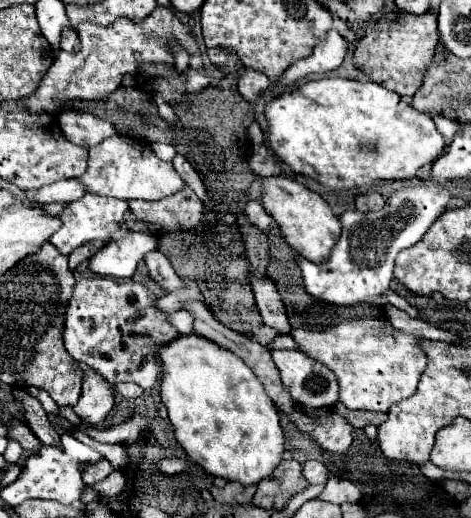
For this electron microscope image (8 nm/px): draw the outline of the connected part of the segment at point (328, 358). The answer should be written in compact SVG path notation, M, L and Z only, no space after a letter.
M386 315L378 317L364 317L354 321L344 321L326 333L296 333L296 329L290 333L298 343L300 349L324 363L328 369L334 371L340 383L340 403L348 409L368 409L368 411L388 411L392 405L400 403L402 399L408 399L416 393L418 381L422 371L426 369L426 353L422 351L420 337L414 337L410 333L396 331L390 325L390 319Z

